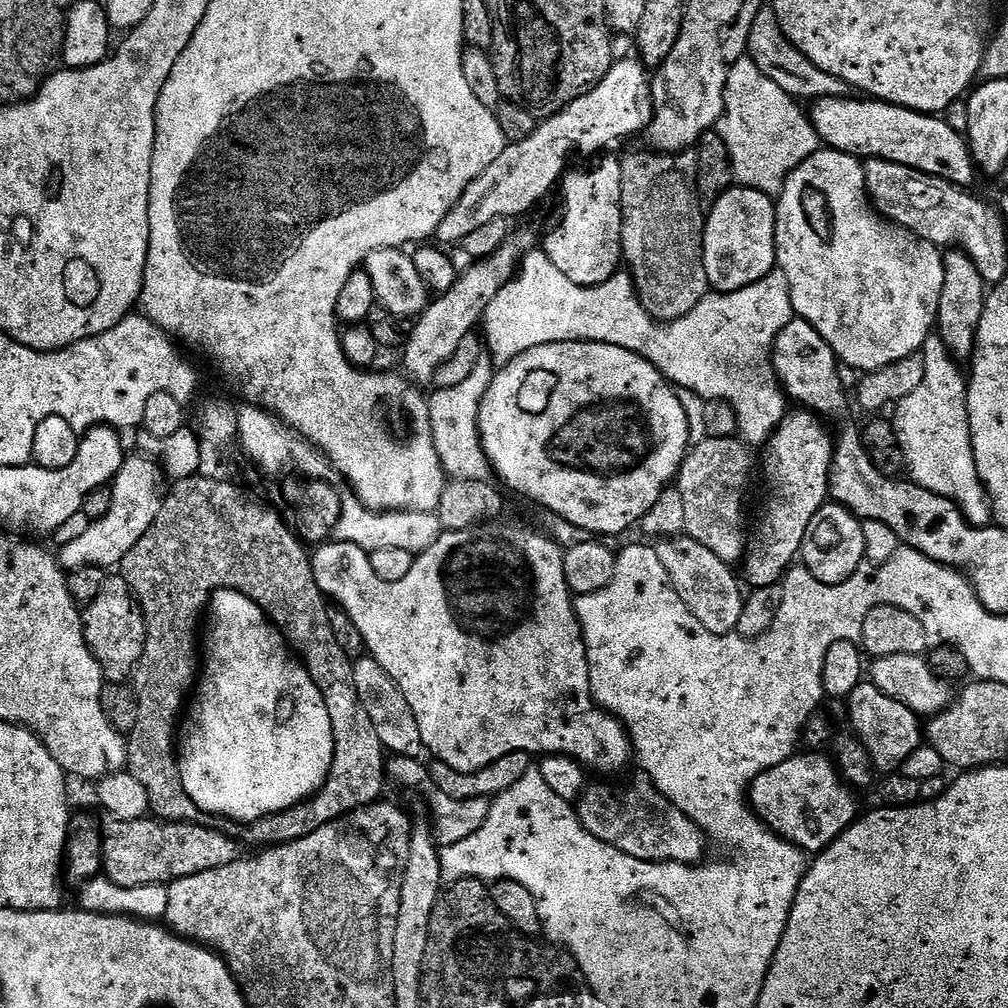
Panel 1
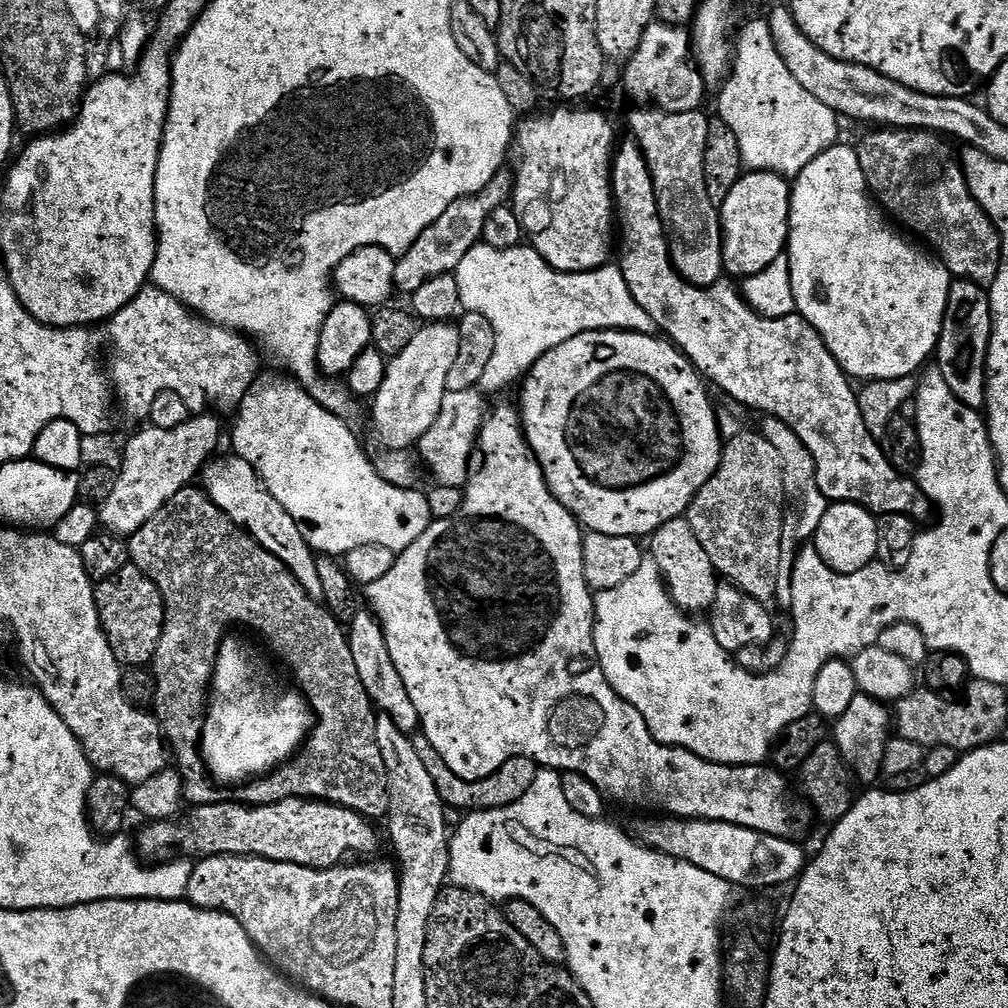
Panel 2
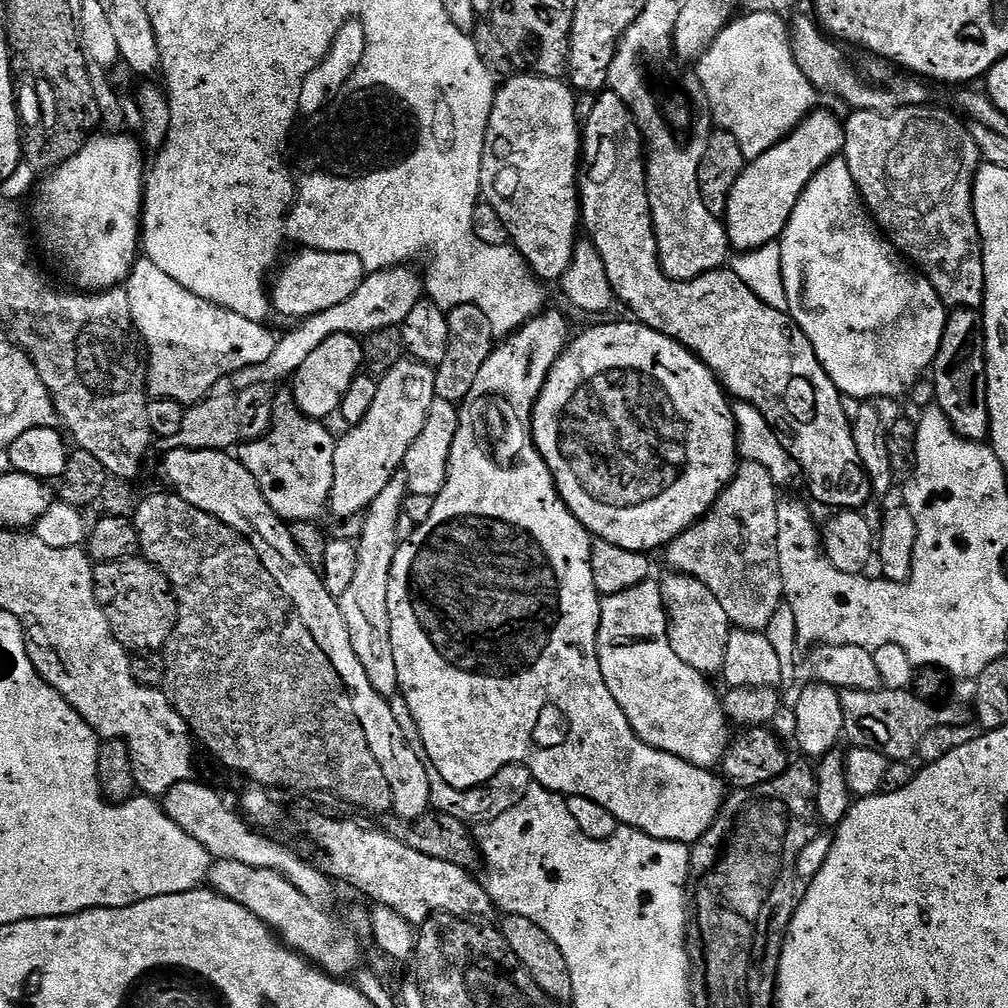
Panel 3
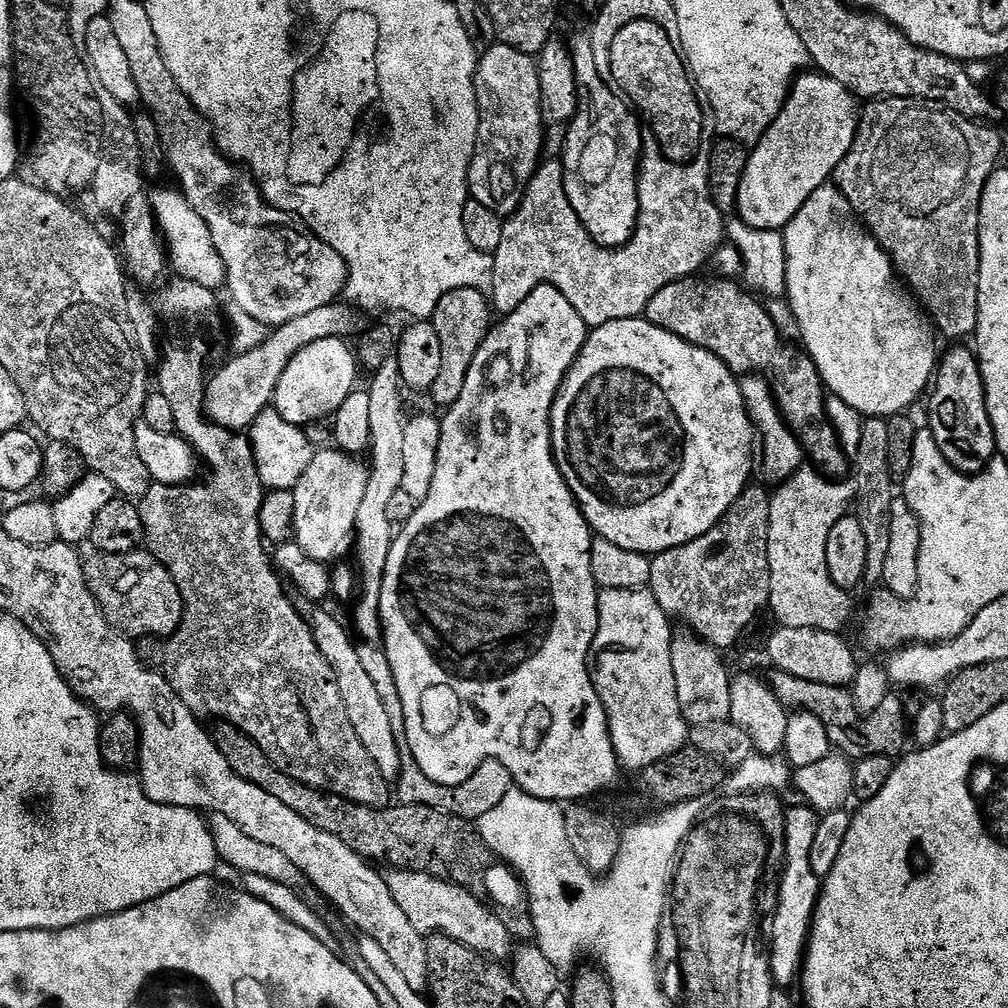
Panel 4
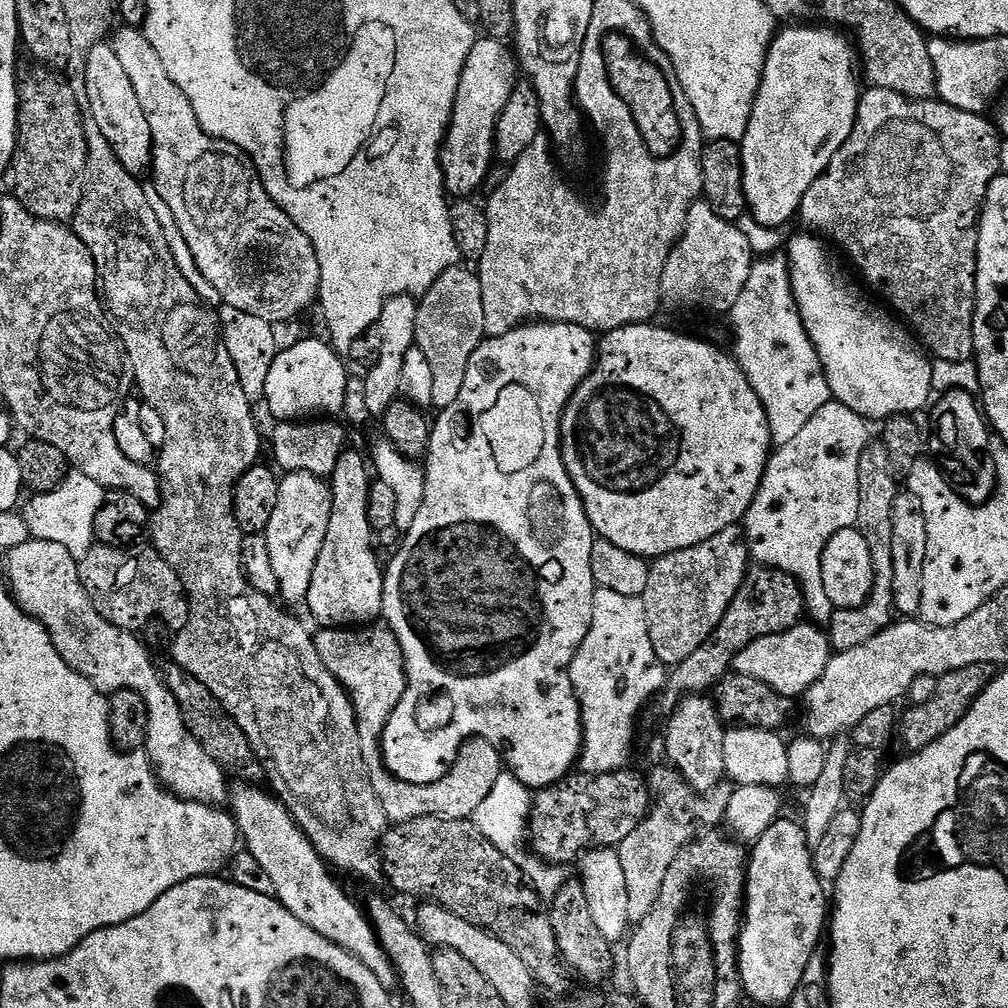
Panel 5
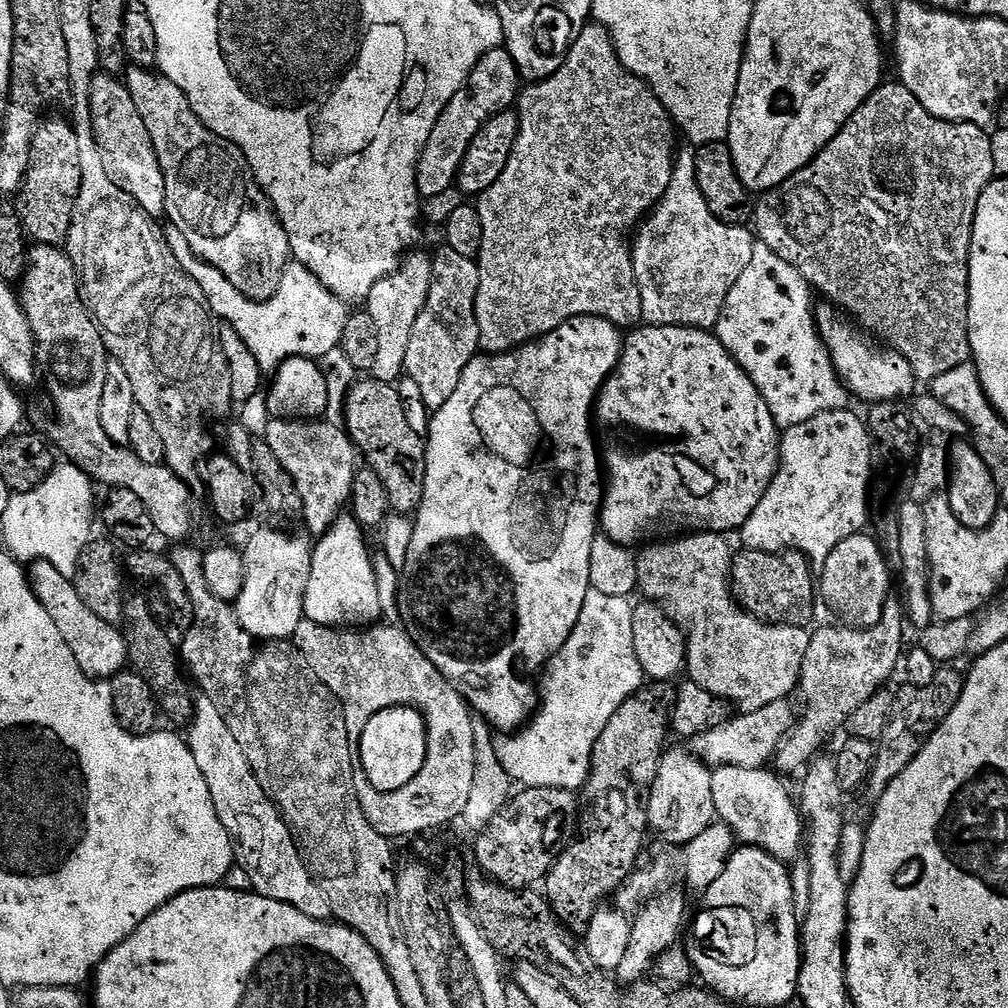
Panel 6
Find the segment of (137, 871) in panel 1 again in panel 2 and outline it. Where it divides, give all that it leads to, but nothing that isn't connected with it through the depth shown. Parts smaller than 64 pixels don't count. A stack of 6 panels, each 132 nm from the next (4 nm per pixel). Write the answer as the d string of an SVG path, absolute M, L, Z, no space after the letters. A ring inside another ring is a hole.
M297 799L255 806L231 803L202 804L193 807L192 813L181 820L173 818L145 823L140 837L134 840L139 859L159 866L183 856L257 856L307 868L335 868L349 858L375 857L372 855L380 848L377 825L367 816L359 816L341 804Z

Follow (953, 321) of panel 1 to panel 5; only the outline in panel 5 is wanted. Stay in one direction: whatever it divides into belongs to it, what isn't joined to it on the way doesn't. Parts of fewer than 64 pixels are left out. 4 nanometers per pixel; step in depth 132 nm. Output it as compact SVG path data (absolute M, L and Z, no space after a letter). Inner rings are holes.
M959 390L946 392L931 405L931 412L936 425L932 428L932 436L930 432L927 437L927 451L940 465L940 472L948 479L948 485L967 504L984 504L996 488L996 460L992 457L994 436L977 397Z

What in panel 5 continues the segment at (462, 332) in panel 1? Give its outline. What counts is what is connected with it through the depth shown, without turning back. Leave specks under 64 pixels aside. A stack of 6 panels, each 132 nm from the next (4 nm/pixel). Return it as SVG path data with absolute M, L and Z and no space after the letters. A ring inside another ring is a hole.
M289 472L281 479L278 506L274 506L268 529L262 535L268 548L270 566L274 566L276 581L280 583L279 595L284 596L285 605L305 603L330 516L331 490L327 479L308 472Z

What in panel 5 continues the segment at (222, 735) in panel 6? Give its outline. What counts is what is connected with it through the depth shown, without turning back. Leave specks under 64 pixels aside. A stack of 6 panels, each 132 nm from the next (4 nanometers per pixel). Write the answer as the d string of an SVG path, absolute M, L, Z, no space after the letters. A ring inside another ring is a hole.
M236 782L230 788L230 811L236 818L236 826L242 837L242 844L248 847L252 860L264 871L272 883L271 891L282 907L290 910L298 922L310 926L322 938L342 946L362 966L366 966L378 982L389 990L398 984L396 968L392 965L386 950L380 945L372 921L365 909L360 908L344 893L344 888L331 876L329 865L318 854L294 817L284 809L283 804L271 791L247 782Z

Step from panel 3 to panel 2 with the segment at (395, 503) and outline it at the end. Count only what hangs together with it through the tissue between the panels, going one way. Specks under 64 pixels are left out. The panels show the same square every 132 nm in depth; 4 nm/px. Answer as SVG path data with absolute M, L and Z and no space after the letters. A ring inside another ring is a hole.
M357 611L346 628L350 654L354 654L354 666L358 666L358 678L362 678L362 686L371 698L373 705L383 715L398 726L398 730L412 734L420 728L418 710L414 710L414 702L410 702L410 694L406 694L406 686L402 682L402 674L394 666L390 658L390 650L386 646L384 628L371 611Z

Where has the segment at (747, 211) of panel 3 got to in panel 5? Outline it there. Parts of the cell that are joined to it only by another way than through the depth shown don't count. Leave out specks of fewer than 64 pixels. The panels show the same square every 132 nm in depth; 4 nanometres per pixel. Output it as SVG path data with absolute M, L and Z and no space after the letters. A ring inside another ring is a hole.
M784 26L772 37L772 45L768 47L768 57L764 63L764 73L760 83L760 99L756 101L756 111L752 113L752 121L748 123L748 129L744 139L739 141L742 154L742 166L744 167L744 189L748 199L748 212L762 226L783 229L799 213L802 198L806 198L806 190L814 186L814 182L827 170L834 154L842 150L842 146L850 138L850 134L856 125L856 111L860 105L862 88L856 85L857 65L854 63L854 44L843 31L832 26Z

